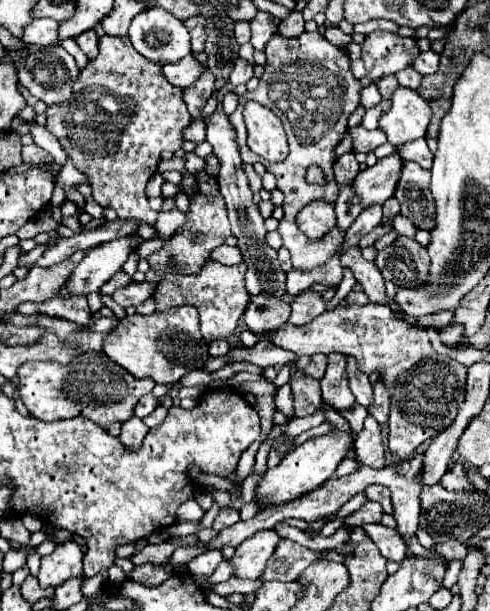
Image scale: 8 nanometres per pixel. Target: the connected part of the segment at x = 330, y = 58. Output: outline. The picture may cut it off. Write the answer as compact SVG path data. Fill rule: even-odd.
M318 31L304 32L299 38L292 39L275 34L267 42L265 54L267 54L267 64L265 64L265 72L259 80L257 90L253 92L247 90L241 98L257 100L269 110L273 110L275 116L279 116L279 120L285 126L287 138L289 138L289 156L283 162L271 164L249 150L245 142L247 130L245 130L245 122L241 116L243 104L239 104L237 110L229 116L229 122L233 124L235 134L237 134L237 148L241 152L241 160L245 164L261 162L271 174L275 174L277 188L285 194L285 204L283 204L285 216L279 222L277 232L283 238L283 246L289 248L291 252L293 268L309 270L309 268L317 268L317 264L325 264L325 260L329 260L329 256L337 252L337 244L341 244L341 236L345 236L345 230L335 226L321 240L309 240L303 232L299 232L295 224L295 216L305 204L313 200L325 200L329 204L337 202L339 186L333 176L333 164L337 162L335 146L343 140L347 132L347 120L351 112L359 106L361 82L349 70L347 52L327 42ZM311 164L317 164L325 170L325 180L327 180L325 186L309 186L305 182L305 172Z

